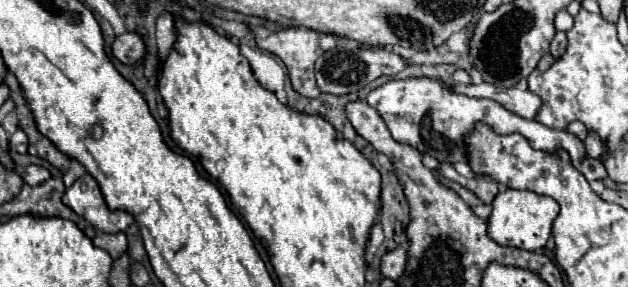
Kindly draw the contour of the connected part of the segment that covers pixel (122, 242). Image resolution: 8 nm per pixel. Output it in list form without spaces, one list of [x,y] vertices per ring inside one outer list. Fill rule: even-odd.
[[[97,232],[97,236],[93,238],[93,244],[97,248],[103,248],[105,252],[109,252],[113,260],[119,258],[119,256],[123,256],[125,250],[127,250],[127,238],[125,238],[123,232],[119,232],[119,234],[103,234],[103,232]]]

